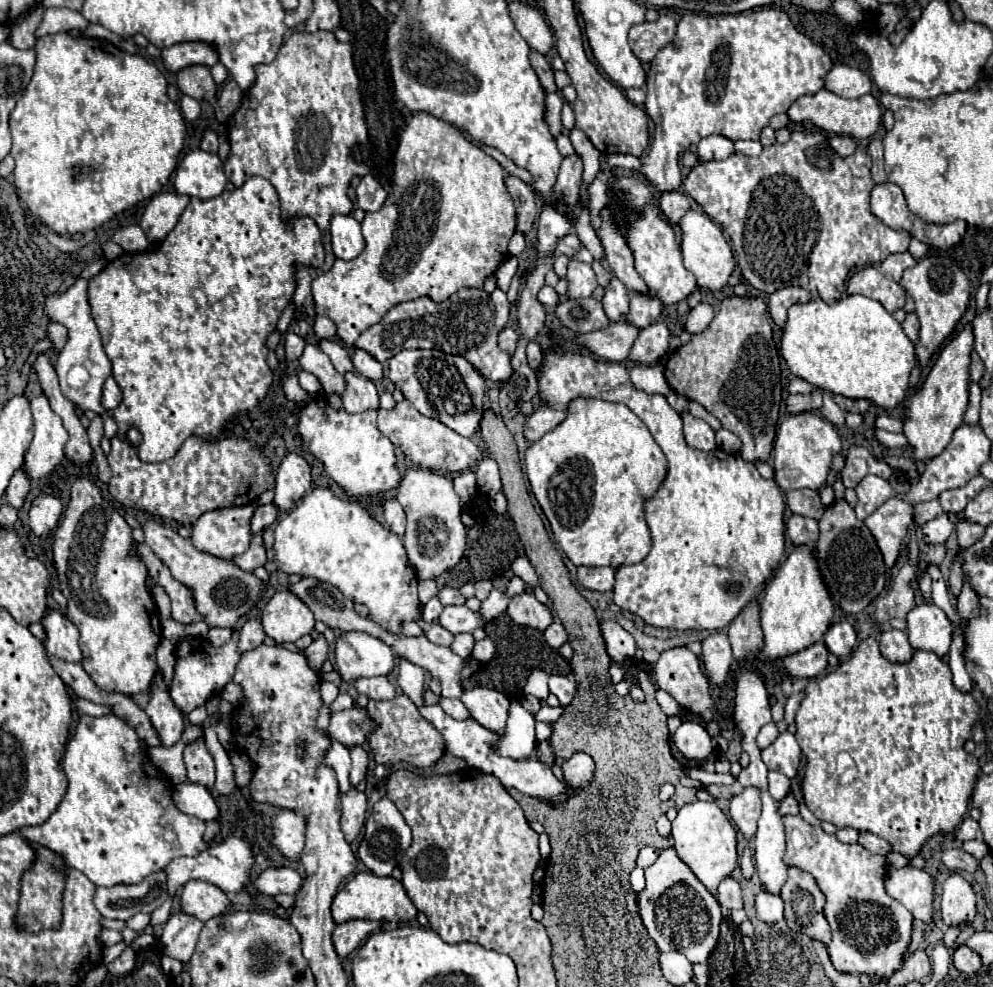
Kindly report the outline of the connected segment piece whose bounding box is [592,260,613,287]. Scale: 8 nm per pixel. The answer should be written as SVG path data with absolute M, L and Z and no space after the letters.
M594 260L592 267L597 277L597 281L599 281L599 285L603 285L603 287L607 287L609 285L609 281L611 281L611 271L609 271L609 267L605 267L601 261Z

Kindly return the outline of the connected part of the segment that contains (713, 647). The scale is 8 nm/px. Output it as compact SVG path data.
M725 631L711 633L707 639L701 641L701 645L703 645L701 661L705 667L705 675L712 684L723 686L730 675L734 661L727 633Z

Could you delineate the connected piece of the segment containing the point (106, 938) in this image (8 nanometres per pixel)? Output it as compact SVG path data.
M101 929L99 941L101 941L105 947L111 947L111 945L115 945L115 943L123 941L123 937L121 937L121 933L119 933L119 931L115 931L115 929Z

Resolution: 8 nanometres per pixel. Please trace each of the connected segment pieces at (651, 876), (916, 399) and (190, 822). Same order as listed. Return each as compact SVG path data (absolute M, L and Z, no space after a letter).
M675 849L661 851L659 859L645 869L645 889L637 893L637 905L647 935L659 951L679 951L691 963L707 963L719 939L719 925L723 921L721 905L677 857Z
M965 327L957 337L953 337L945 345L921 389L905 401L903 435L907 437L909 447L913 447L915 460L922 460L923 457L923 461L927 461L931 457L937 457L949 445L953 431L959 425L963 425L963 415L969 397L967 387L969 387L971 349L973 349L973 329Z
M117 715L107 717L87 717L79 719L73 739L67 743L63 757L63 771L67 775L69 787L55 813L39 827L25 827L19 833L45 845L47 849L65 857L67 865L81 871L91 883L113 887L119 883L141 883L147 875L161 871L175 857L195 857L207 849L203 841L205 823L193 815L177 811L173 805L173 783L157 771L147 751L141 749L135 729L131 729Z

